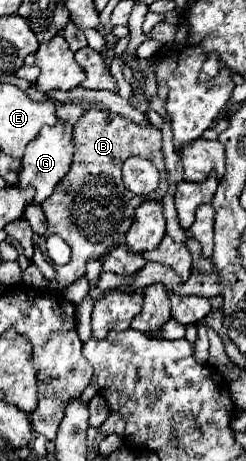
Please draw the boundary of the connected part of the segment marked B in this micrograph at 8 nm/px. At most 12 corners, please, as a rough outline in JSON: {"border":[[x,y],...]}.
{"border":[[90,109],[74,126],[72,169],[42,203],[66,289],[88,259],[122,243],[146,199],[124,187],[132,155],[166,183],[162,135]]}

